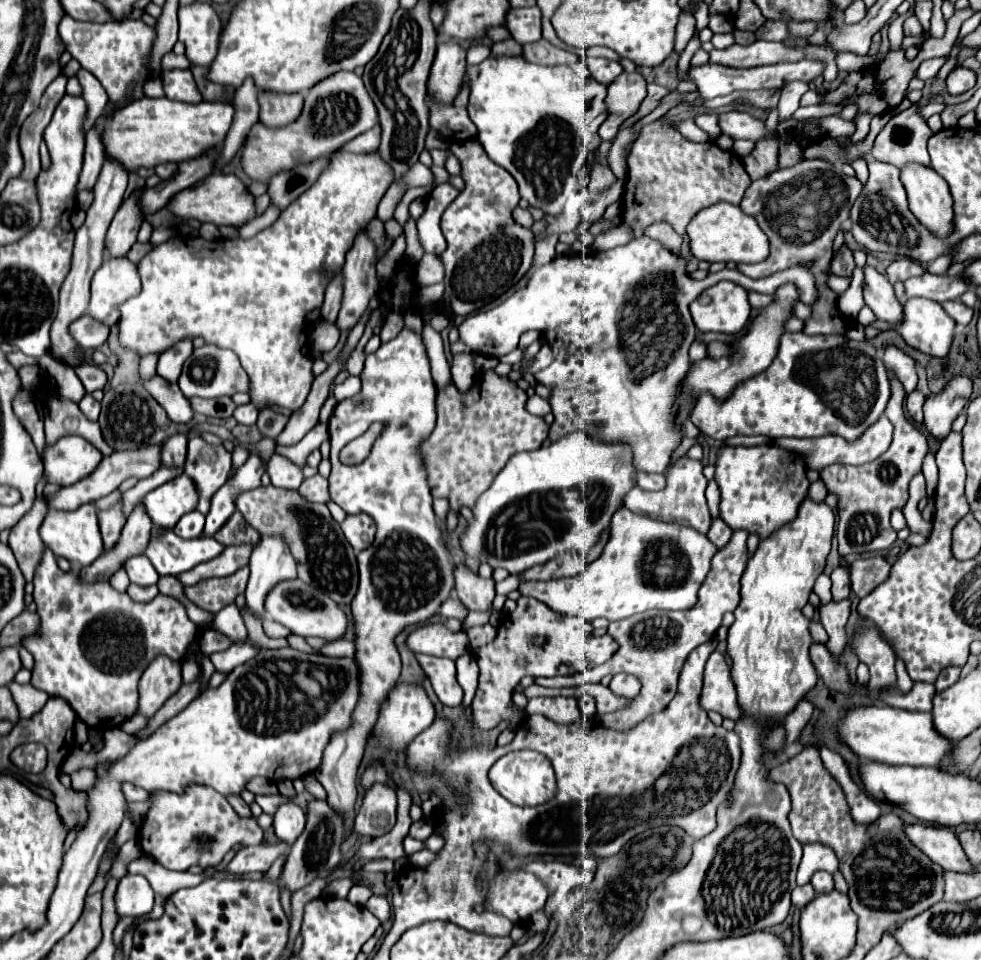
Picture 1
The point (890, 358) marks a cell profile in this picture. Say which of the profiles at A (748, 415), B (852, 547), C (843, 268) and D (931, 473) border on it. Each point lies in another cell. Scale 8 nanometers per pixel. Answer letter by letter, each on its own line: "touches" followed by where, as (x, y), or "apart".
A: touches (883, 360)
B: touches (898, 379)
C: apart
D: apart

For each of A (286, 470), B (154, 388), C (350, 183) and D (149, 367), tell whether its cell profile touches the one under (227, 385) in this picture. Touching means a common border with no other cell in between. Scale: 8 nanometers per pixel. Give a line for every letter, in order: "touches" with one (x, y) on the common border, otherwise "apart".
A: apart
B: touches (181, 391)
C: touches (237, 357)
D: apart

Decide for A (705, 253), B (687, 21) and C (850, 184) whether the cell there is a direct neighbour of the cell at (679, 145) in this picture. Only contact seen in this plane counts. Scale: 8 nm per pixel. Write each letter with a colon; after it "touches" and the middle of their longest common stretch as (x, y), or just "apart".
A: touches (706, 207)
B: apart
C: touches (745, 192)

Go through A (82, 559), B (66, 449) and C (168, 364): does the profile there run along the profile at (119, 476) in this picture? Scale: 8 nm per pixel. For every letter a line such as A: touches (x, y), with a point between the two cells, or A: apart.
A: touches (69, 510)
B: touches (85, 476)
C: apart

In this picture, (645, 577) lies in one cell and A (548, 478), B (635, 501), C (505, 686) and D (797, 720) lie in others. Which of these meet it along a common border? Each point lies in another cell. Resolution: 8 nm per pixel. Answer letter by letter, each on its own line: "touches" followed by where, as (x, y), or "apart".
A: touches (612, 515)
B: touches (664, 521)
C: touches (555, 610)
D: apart

